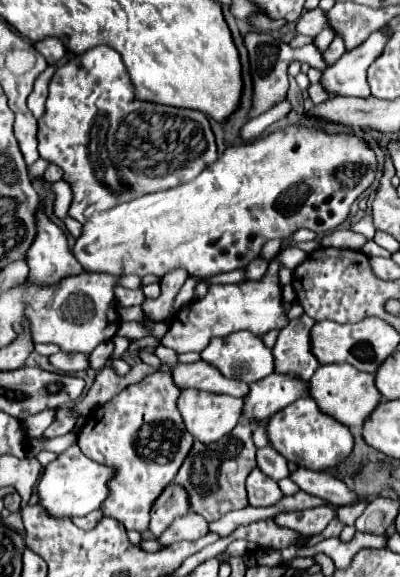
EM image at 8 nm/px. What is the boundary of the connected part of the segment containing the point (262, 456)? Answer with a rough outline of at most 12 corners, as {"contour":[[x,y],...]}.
{"contour":[[270,445],[256,451],[256,463],[274,481],[290,475],[286,459]]}

